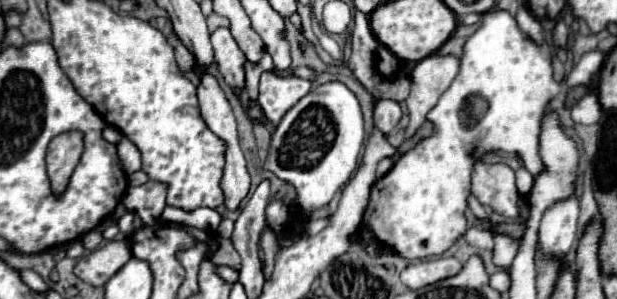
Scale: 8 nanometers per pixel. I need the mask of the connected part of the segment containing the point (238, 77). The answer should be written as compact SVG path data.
M218 28L211 35L211 44L214 51L214 62L219 66L225 82L239 94L245 90L245 54L241 54L235 42L224 42L224 28Z

